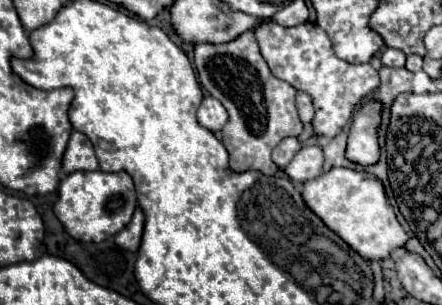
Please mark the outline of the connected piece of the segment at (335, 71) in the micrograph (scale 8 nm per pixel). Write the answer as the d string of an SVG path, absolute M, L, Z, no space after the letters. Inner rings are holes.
M263 19L255 27L255 35L271 73L311 97L315 107L313 127L317 135L335 137L351 119L353 107L379 89L379 75L373 65L351 65L341 61L333 51L329 35L315 23L307 21L295 27L283 27L273 19Z

